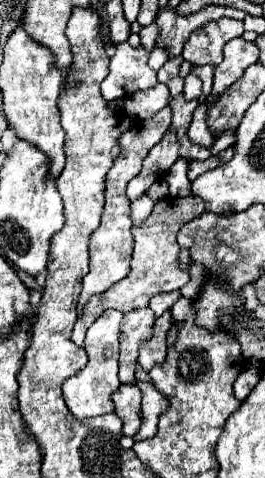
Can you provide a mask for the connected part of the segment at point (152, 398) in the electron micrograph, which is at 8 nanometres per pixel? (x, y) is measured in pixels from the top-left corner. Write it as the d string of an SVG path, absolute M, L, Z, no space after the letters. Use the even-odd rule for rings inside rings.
M135 380L135 384L139 386L139 390L143 394L141 410L143 410L145 418L143 418L141 430L135 434L135 442L141 442L141 440L147 440L147 438L153 438L157 434L159 416L167 410L167 398L161 392L157 392L151 382Z

